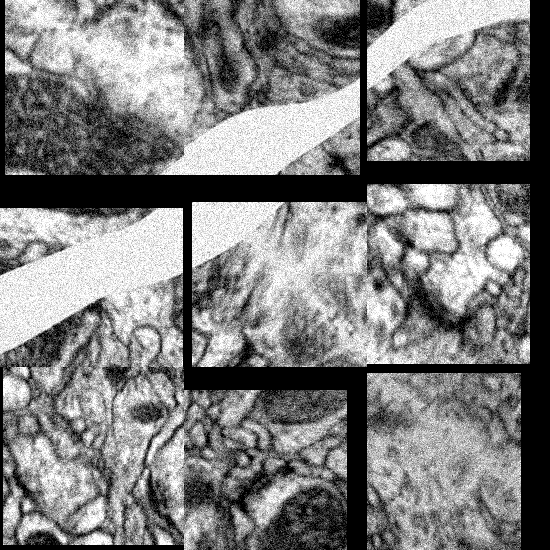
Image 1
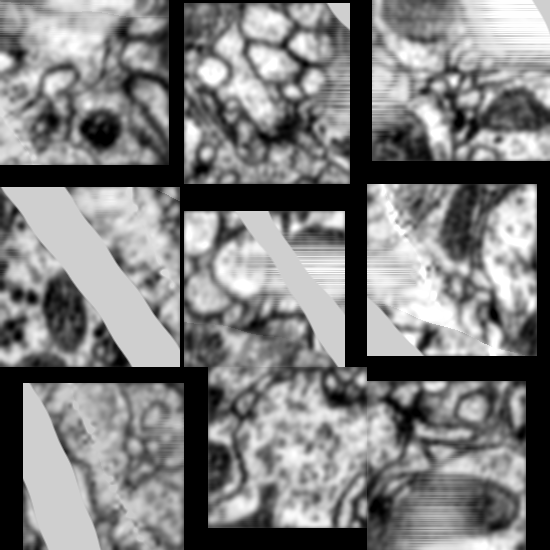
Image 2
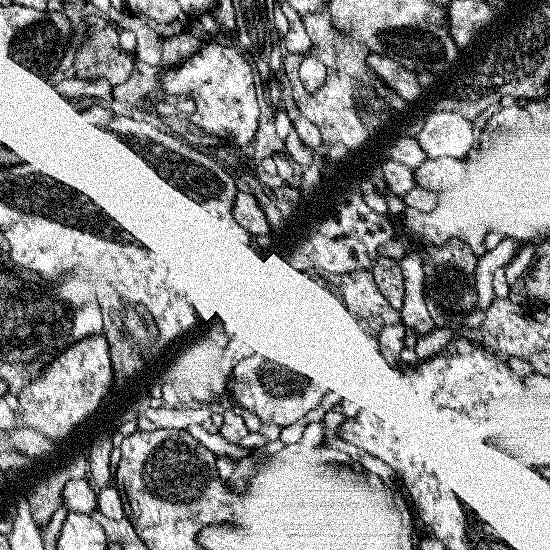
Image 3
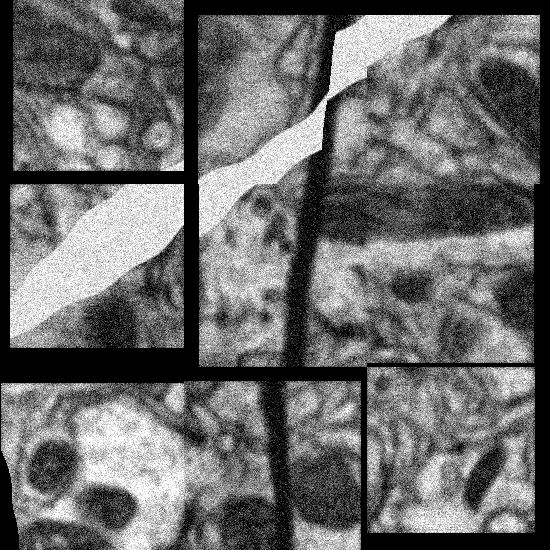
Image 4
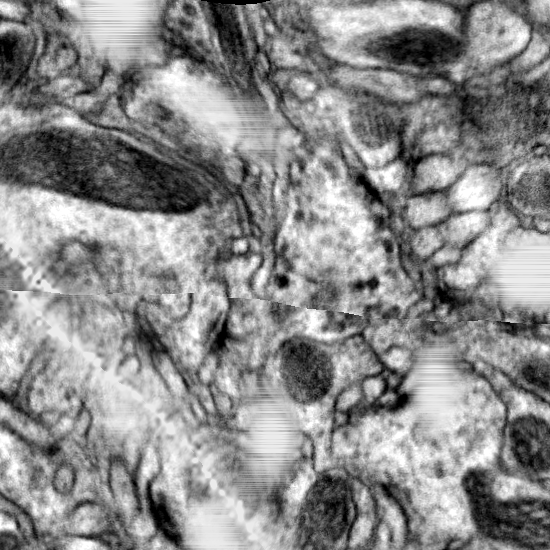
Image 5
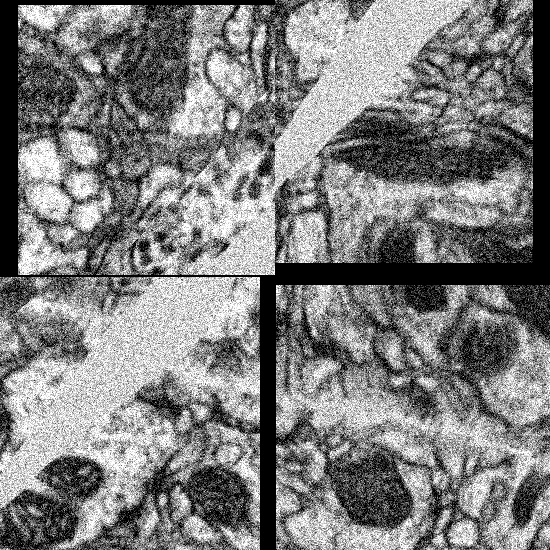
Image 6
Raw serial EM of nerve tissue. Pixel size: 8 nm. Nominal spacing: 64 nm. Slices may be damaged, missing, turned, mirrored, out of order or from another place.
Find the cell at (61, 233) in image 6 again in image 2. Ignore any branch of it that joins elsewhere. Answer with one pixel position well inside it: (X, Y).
(291, 93)

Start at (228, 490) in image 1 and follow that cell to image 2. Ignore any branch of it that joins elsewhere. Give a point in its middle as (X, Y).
(469, 100)

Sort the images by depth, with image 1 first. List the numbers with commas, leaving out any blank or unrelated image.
1, 2, 5, 3, 4, 6

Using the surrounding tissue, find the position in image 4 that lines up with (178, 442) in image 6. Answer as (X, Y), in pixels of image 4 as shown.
(205, 473)

